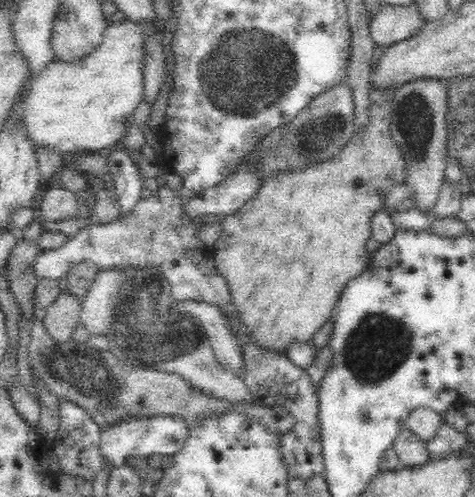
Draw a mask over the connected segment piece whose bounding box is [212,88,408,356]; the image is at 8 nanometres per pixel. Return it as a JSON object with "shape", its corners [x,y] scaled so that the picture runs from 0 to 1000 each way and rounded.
{"shape":[[[838,177],[783,185],[779,249],[766,262],[745,266],[703,318],[560,358],[539,394],[518,402],[497,427],[472,435],[467,471],[455,491],[446,491],[451,535],[493,596],[493,612],[484,612],[488,632],[505,628],[514,660],[535,676],[531,696],[543,704],[602,716],[615,692],[653,688],[653,680],[695,644],[699,624],[712,616],[733,571],[775,539],[779,507],[771,491],[783,479],[779,439],[792,423],[808,423],[808,386],[851,370],[851,358],[859,354],[859,326],[834,298],[817,233],[825,225],[834,181]]]}

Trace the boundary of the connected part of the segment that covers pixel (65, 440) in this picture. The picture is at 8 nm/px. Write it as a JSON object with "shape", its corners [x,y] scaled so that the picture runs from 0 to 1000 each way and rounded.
{"shape":[[[126,801],[126,853],[118,865],[118,885],[114,885],[114,909],[126,922],[126,934],[135,938],[139,950],[164,954],[185,962],[202,962],[202,954],[215,946],[215,918],[211,918],[211,893],[215,893],[215,861],[194,845],[194,837],[164,817],[160,809],[143,801]]]}

